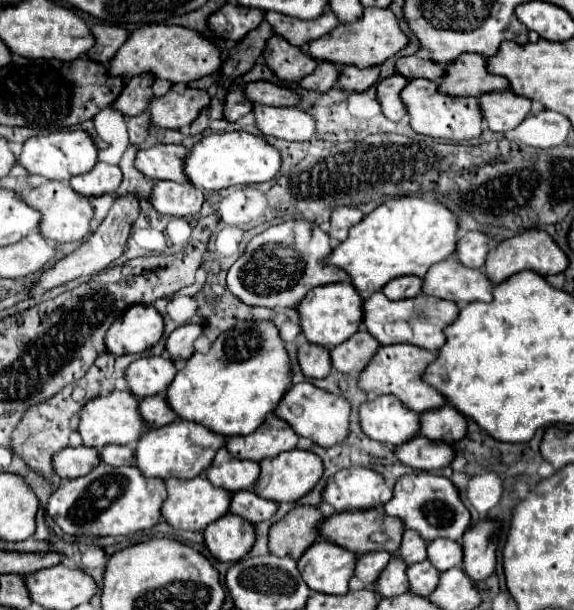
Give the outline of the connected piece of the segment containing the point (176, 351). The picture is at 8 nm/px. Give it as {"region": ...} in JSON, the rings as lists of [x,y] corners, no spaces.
{"region":[[[185,324],[173,330],[173,334],[167,338],[167,352],[175,364],[183,364],[191,358],[193,342],[203,334],[201,324]]]}

